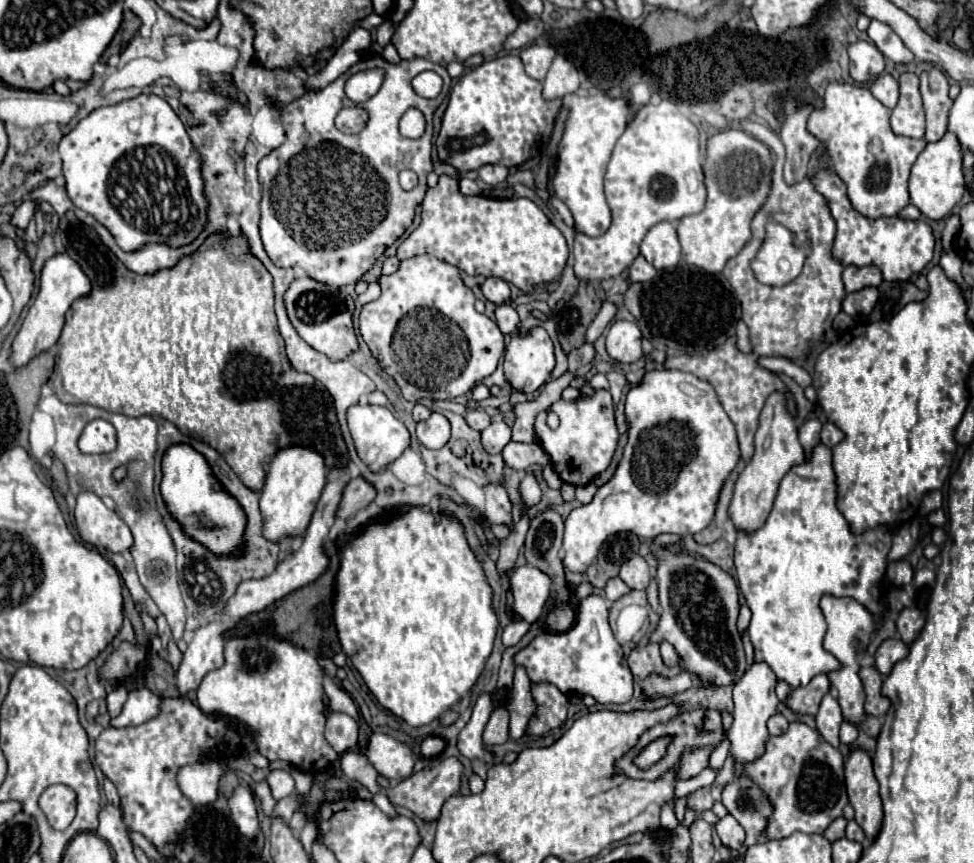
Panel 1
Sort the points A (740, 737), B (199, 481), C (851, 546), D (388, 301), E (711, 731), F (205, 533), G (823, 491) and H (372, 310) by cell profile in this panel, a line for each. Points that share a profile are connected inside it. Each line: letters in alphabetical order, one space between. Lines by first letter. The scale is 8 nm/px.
A
B F
C G
D H
E

